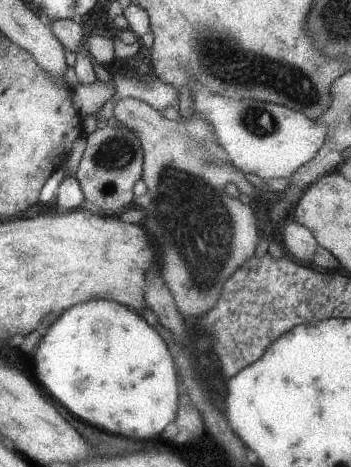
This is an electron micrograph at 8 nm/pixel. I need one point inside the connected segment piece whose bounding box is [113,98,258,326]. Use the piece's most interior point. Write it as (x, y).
(205, 236)

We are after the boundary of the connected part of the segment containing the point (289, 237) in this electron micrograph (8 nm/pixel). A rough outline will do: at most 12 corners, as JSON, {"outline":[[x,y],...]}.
{"outline":[[291,221],[282,226],[289,253],[314,260],[319,244],[306,226]]}

